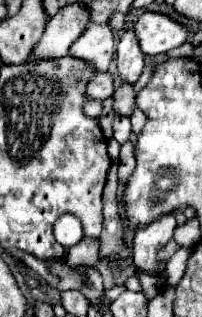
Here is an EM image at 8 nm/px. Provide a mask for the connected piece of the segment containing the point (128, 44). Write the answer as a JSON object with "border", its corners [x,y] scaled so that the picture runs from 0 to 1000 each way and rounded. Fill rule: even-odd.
{"border":[[[634,82],[634,95],[614,95],[594,132],[584,132],[584,158],[574,158],[574,221],[604,246],[604,259],[624,265],[673,265],[673,252],[693,246],[713,215],[713,170],[693,164],[693,145],[673,132],[663,114],[663,88]]]}

